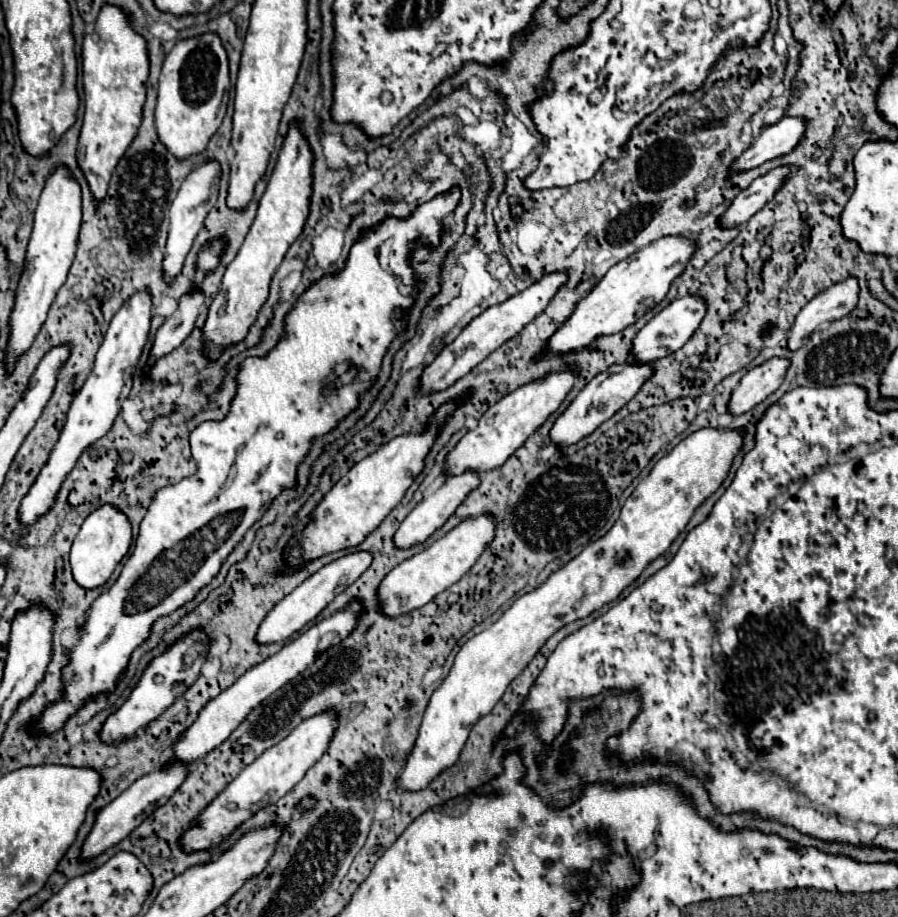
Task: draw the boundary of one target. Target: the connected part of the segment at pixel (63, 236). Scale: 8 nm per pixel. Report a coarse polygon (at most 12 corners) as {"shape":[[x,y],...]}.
{"shape":[[47,176],[11,312],[5,358],[33,344],[65,284],[81,228],[81,186]]}

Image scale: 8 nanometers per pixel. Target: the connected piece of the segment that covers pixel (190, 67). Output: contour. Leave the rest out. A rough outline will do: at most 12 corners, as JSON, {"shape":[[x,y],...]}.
{"shape":[[215,32],[179,40],[159,76],[157,134],[205,150],[229,102]]}

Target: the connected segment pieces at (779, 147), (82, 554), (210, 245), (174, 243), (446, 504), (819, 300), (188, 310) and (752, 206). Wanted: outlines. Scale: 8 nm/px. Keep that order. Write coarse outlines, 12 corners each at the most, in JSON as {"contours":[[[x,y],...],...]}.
{"contours":[[[785,116],[767,126],[733,164],[751,170],[789,154],[807,122]],[[109,504],[87,516],[71,548],[73,578],[105,584],[129,552],[127,516]],[[221,238],[207,242],[195,260],[197,272],[213,272],[227,250]],[[219,162],[193,168],[171,206],[171,282],[219,196]],[[475,470],[447,476],[395,534],[399,548],[425,542],[479,486]],[[855,276],[819,292],[795,318],[789,348],[823,320],[847,316],[859,298]],[[197,288],[157,330],[151,360],[175,350],[191,334],[205,302]],[[777,166],[739,192],[719,224],[745,224],[783,186],[791,166]]]}

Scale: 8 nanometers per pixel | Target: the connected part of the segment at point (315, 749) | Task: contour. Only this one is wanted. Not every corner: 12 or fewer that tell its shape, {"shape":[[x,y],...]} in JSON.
{"shape":[[335,710],[305,718],[189,828],[205,850],[285,796],[325,754]]}

